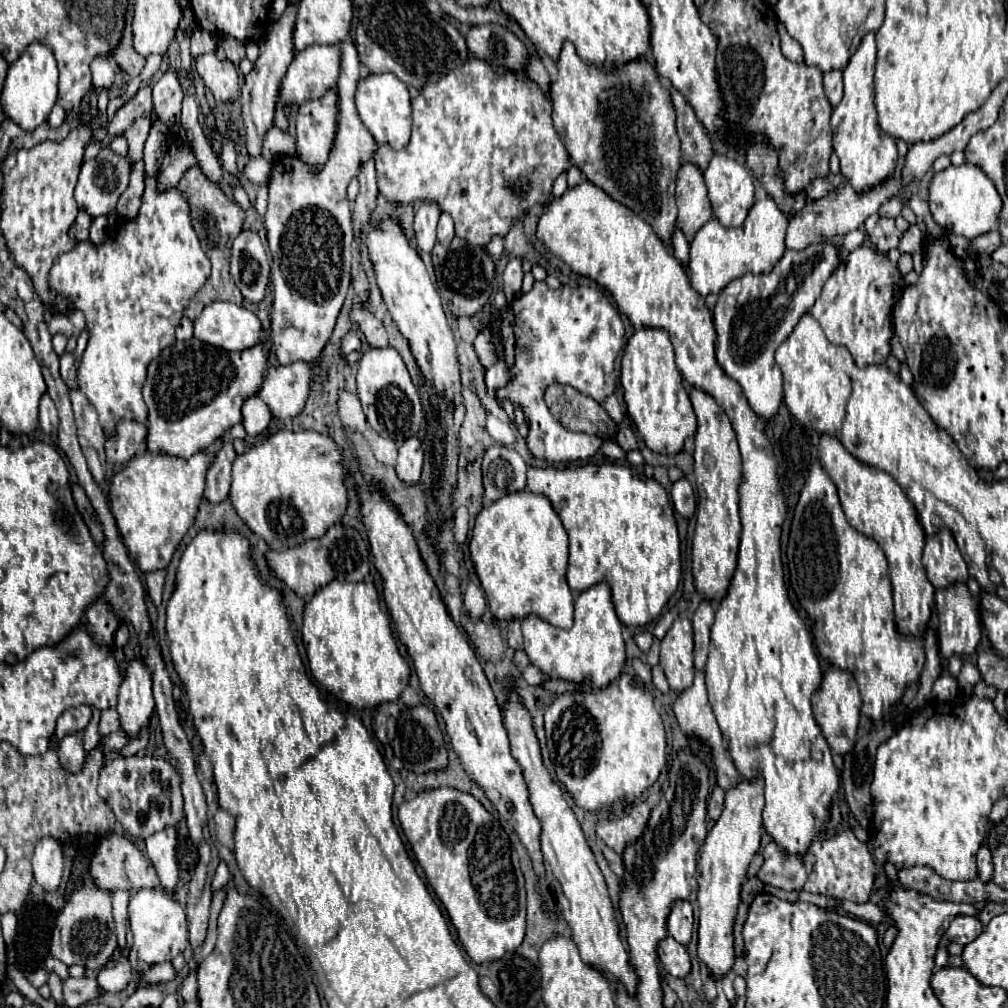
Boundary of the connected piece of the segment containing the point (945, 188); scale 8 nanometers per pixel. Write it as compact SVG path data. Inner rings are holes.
M949 166L947 170L937 172L929 184L929 208L941 228L949 228L959 236L973 240L997 226L1001 214L1001 196L979 166Z

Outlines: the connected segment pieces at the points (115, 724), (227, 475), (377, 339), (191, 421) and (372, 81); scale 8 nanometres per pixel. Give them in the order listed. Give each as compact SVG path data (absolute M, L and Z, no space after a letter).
M109 708L101 712L101 720L99 725L100 742L110 733L120 730L119 716L113 708Z
M229 438L223 440L221 448L215 452L215 458L207 470L207 486L205 486L205 498L209 502L221 502L227 498L231 488L231 468L237 454L233 448L233 442Z
M351 310L351 320L361 326L367 342L373 348L385 348L387 346L387 334L385 334L383 322L377 320L369 310Z
M197 338L175 342L147 366L143 400L147 404L147 450L189 458L209 448L231 426L241 422L241 404L253 396L267 370L263 344L243 352L227 352Z
M369 74L363 78L355 92L355 106L359 112L361 122L373 134L377 144L389 144L395 150L401 150L409 142L411 132L411 104L409 104L409 90L395 74Z

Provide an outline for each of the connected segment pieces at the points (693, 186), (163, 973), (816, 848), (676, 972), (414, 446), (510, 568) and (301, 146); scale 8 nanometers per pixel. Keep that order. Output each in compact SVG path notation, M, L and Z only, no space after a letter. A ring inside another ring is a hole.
M685 162L677 172L677 226L683 230L687 240L695 236L695 232L713 218L711 202L707 196L707 188L703 182L703 170Z
M163 962L155 964L145 972L145 980L148 983L160 983L172 981L177 975L177 972L171 962Z
M841 830L825 840L813 840L809 850L803 854L803 864L809 874L803 890L839 900L851 900L857 904L865 904L869 900L877 880L877 868L869 848L859 842L851 830Z
M671 936L661 940L659 962L661 962L661 968L675 978L687 978L691 972L691 958L687 954L687 948L675 942Z
M417 436L409 438L403 442L403 446L399 448L399 458L397 458L397 476L401 482L405 482L407 486L415 486L419 484L419 476L421 476L421 466L423 466L423 450L421 450L421 442Z
M529 490L505 494L505 498L479 512L471 538L471 560L495 618L523 620L529 614L537 614L553 626L573 626L573 594L565 576L569 538L557 516L547 496ZM551 524L553 530L563 532L551 532Z
M329 90L325 96L299 104L297 110L297 154L313 168L327 160L337 128L337 94Z

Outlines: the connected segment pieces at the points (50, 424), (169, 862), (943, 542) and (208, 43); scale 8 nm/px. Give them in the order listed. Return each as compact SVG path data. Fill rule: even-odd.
M49 394L41 396L41 402L38 407L39 412L39 426L45 434L55 434L57 426L59 426L59 418L57 418L57 408L53 404L53 400L49 398Z
M167 826L147 838L147 856L165 890L173 890L177 885L176 844L177 832L173 826Z
M939 530L935 536L925 540L923 566L929 582L935 588L949 586L953 582L967 582L967 564L953 542L949 530Z
M198 28L194 31L190 41L190 53L193 58L197 58L197 54L207 54L207 52L215 52L216 48L216 36L201 28Z

